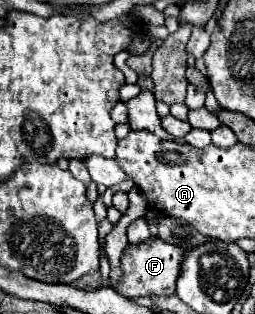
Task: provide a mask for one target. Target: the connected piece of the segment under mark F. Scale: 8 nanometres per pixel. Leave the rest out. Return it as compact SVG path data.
M160 238L146 240L142 244L130 244L122 256L124 280L116 292L136 298L136 296L172 296L176 292L176 278L180 276L180 262L184 260L184 248L172 246Z

